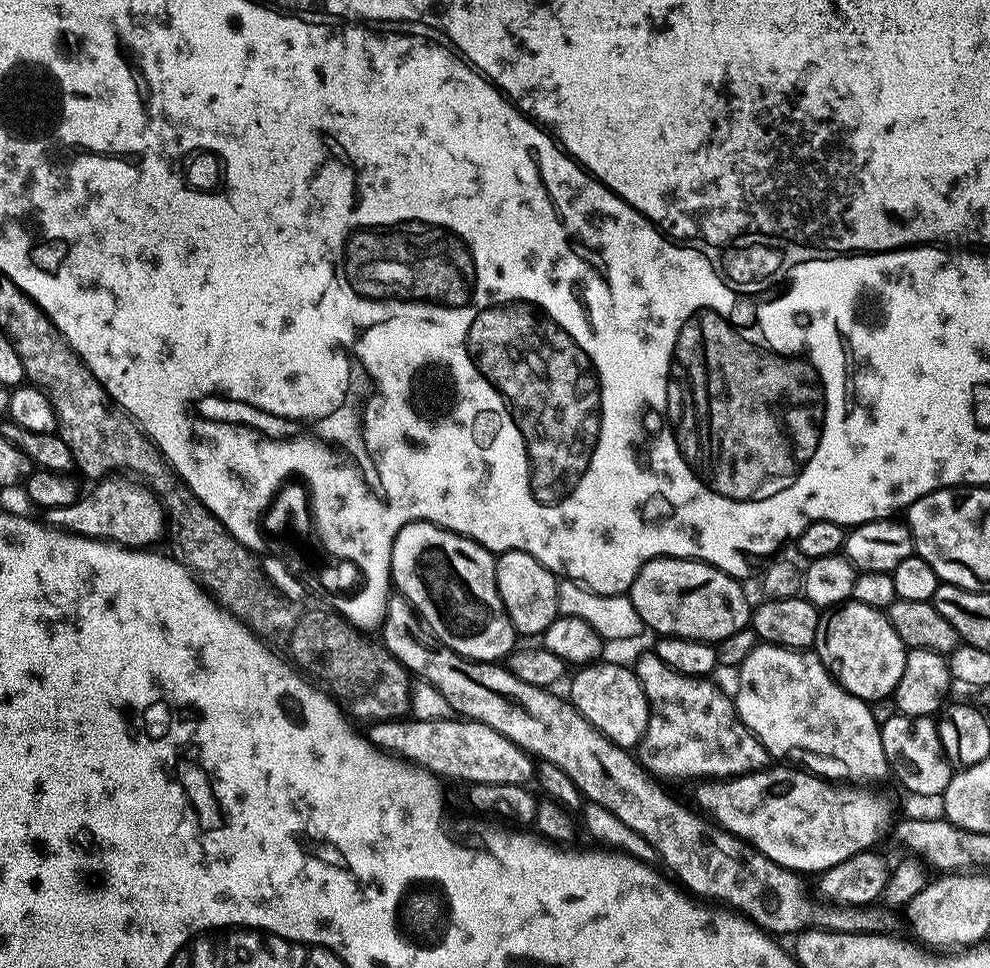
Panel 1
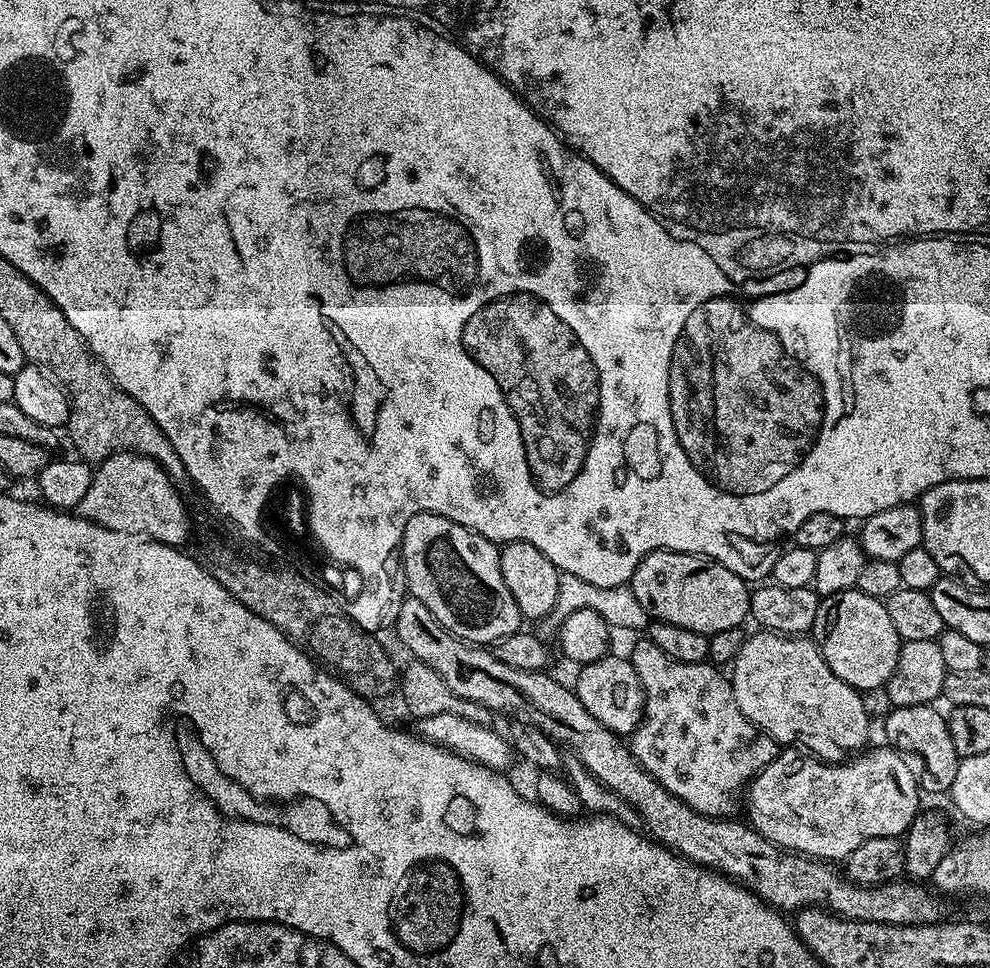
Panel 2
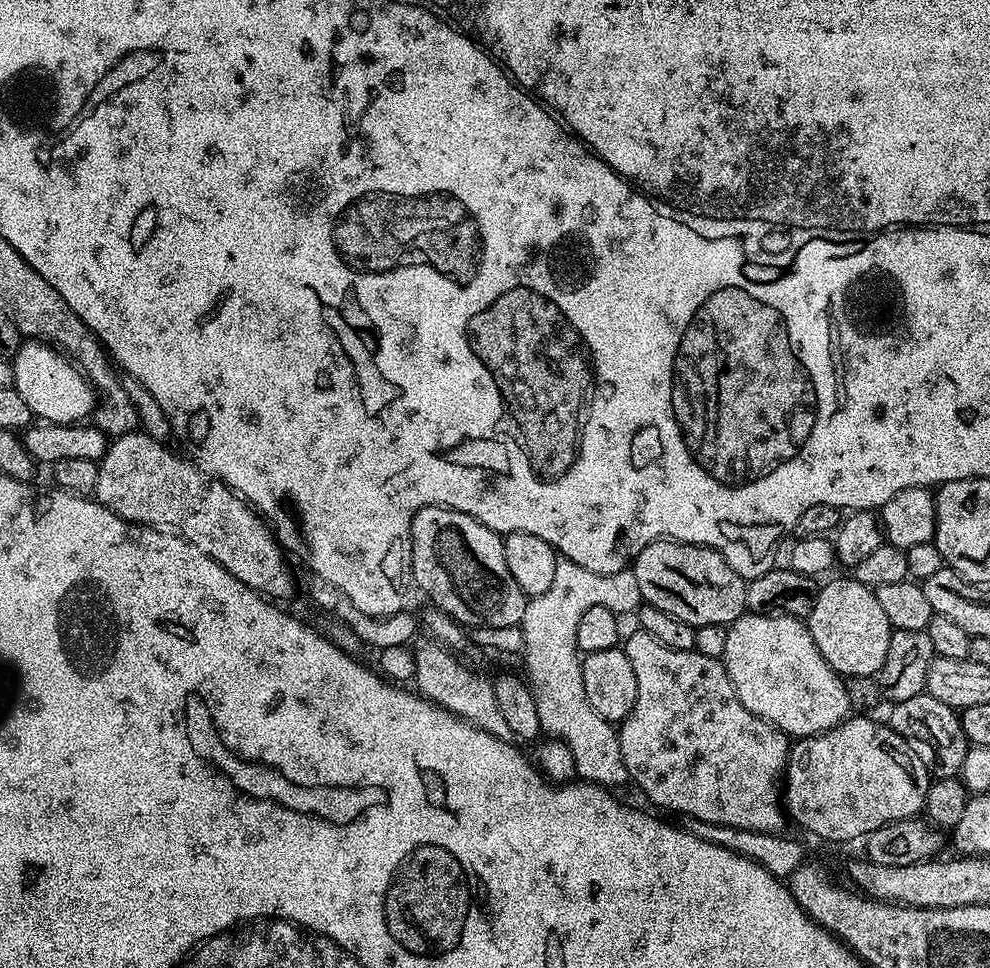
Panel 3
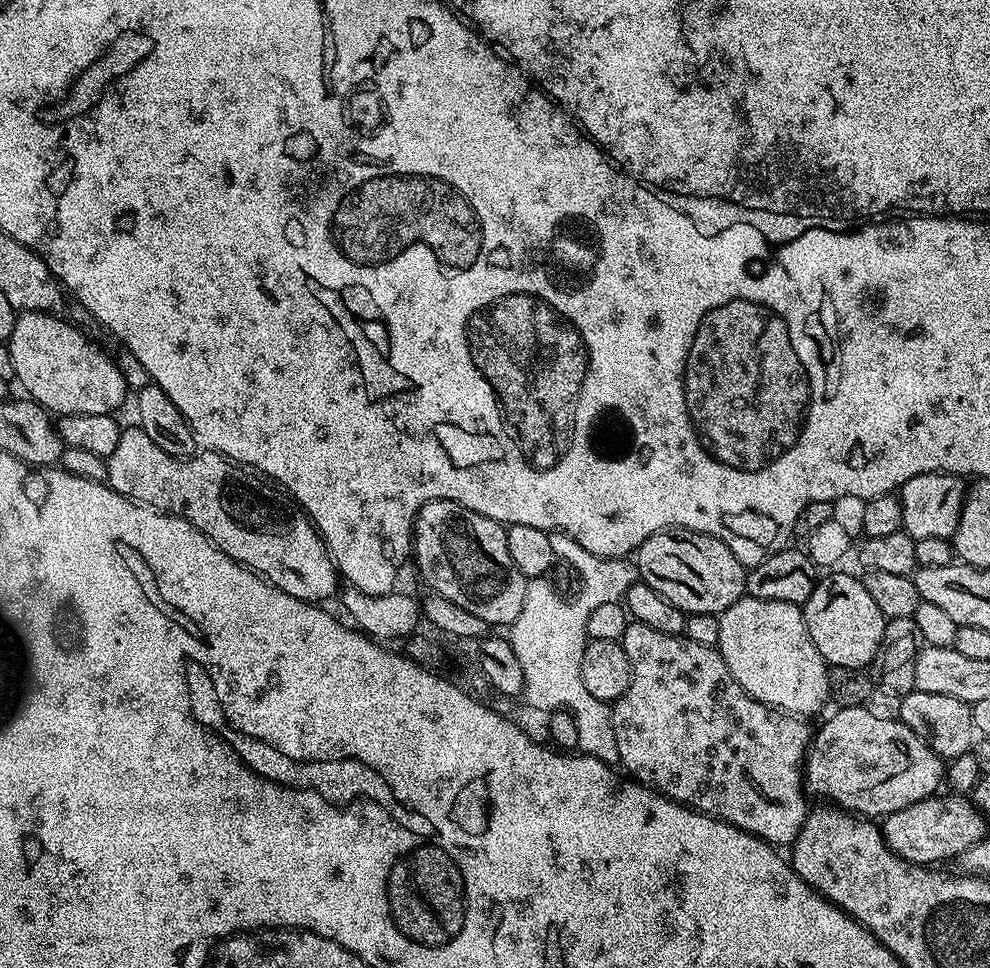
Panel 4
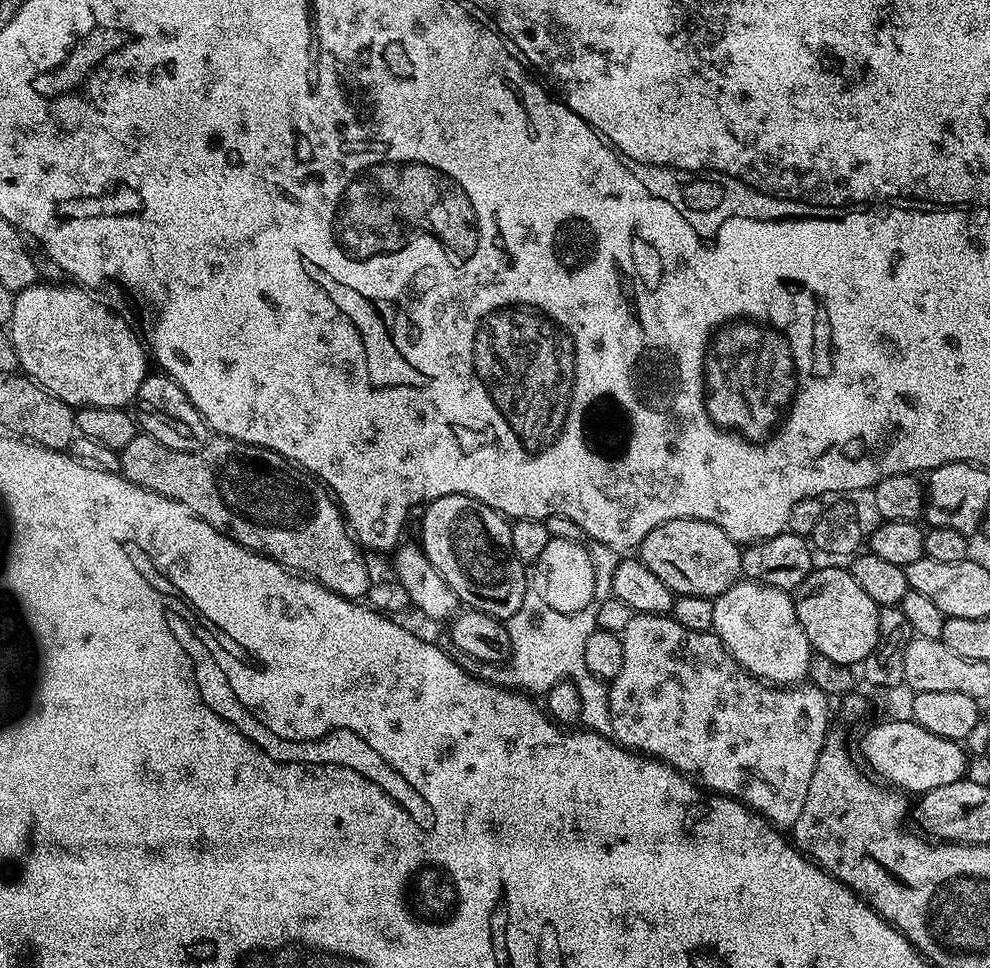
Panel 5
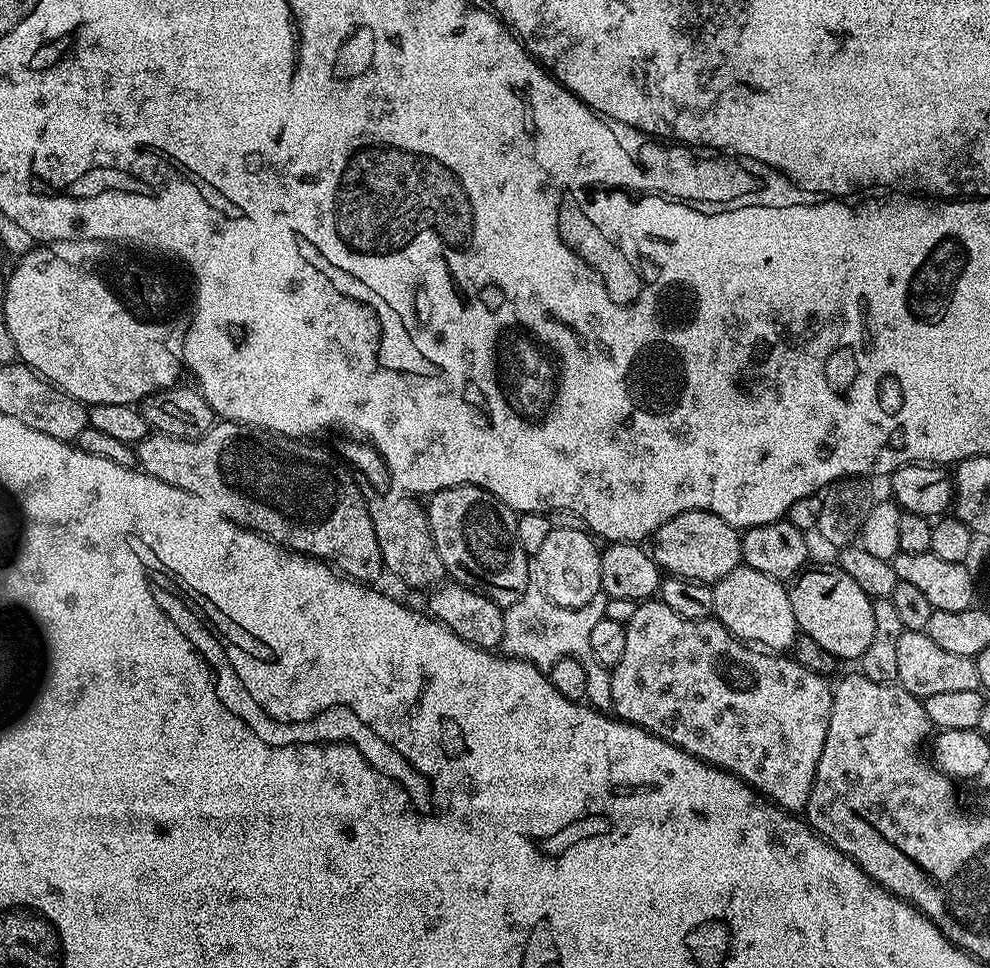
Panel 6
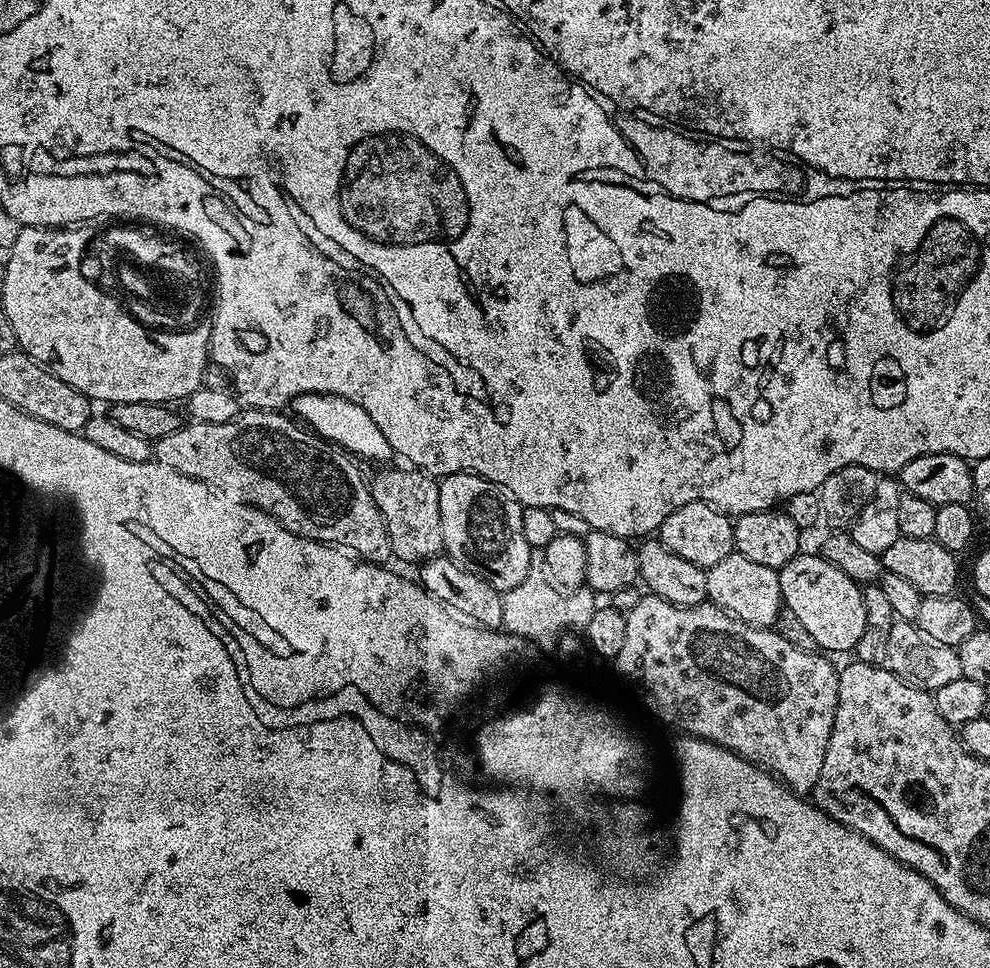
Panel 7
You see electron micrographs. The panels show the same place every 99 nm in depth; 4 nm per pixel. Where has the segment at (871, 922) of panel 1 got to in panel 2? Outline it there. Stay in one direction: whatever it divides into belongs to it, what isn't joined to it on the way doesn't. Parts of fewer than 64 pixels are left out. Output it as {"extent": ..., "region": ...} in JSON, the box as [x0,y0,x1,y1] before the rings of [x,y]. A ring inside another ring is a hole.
{"extent":[394,594,944,924],"region":[[[410,594],[405,595],[402,602],[402,610],[398,610],[398,618],[394,625],[394,633],[409,648],[415,659],[422,661],[426,666],[432,667],[441,676],[442,681],[453,693],[462,699],[478,703],[486,707],[492,714],[498,712],[513,712],[521,721],[533,724],[535,728],[541,728],[549,738],[555,740],[557,745],[563,746],[571,755],[577,756],[614,794],[621,796],[635,812],[639,812],[643,827],[647,835],[655,840],[657,844],[663,844],[675,852],[677,856],[684,856],[692,863],[700,865],[701,868],[711,868],[713,872],[728,877],[748,888],[755,896],[760,897],[769,908],[779,910],[784,914],[795,914],[801,908],[827,908],[835,912],[837,916],[847,920],[858,922],[882,922],[883,924],[934,924],[941,919],[944,908],[935,900],[937,897],[931,891],[927,892],[925,885],[913,882],[907,878],[891,880],[888,884],[856,884],[849,880],[843,871],[840,872],[835,863],[826,860],[817,860],[810,856],[801,856],[798,852],[787,852],[785,848],[771,844],[762,834],[753,830],[752,825],[740,818],[721,818],[719,816],[707,816],[698,814],[686,802],[682,802],[674,794],[670,794],[652,775],[645,770],[636,760],[631,747],[622,739],[617,732],[611,732],[586,706],[582,706],[580,699],[576,697],[575,691],[564,684],[559,684],[554,677],[548,676],[547,671],[527,672],[526,670],[514,670],[514,666],[506,666],[506,662],[498,662],[495,651],[479,644],[467,644],[465,640],[459,640],[454,634],[450,634],[426,610],[423,602],[418,602]]]}

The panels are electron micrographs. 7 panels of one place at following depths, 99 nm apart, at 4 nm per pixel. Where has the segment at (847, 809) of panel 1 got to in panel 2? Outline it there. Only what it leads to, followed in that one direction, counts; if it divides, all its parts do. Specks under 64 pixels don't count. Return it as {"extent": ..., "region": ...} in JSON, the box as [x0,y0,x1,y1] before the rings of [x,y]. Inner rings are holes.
{"extent":[746,746,922,862],"region":[[[891,746],[883,747],[876,748],[873,752],[868,752],[869,750],[861,751],[859,754],[853,755],[856,756],[853,760],[844,760],[841,764],[827,764],[824,760],[811,760],[806,753],[799,752],[799,747],[785,747],[748,785],[746,789],[747,823],[751,824],[753,830],[758,834],[762,834],[762,838],[766,838],[771,844],[777,844],[780,848],[785,848],[787,852],[798,852],[801,856],[810,856],[817,860],[829,862],[847,861],[848,856],[854,854],[854,850],[858,850],[858,846],[862,846],[862,842],[870,842],[870,838],[903,837],[907,833],[908,827],[914,822],[916,813],[921,811],[920,796],[922,797],[922,784],[919,779],[916,781],[916,776],[912,773],[911,766],[904,761],[907,759],[901,753]]]}

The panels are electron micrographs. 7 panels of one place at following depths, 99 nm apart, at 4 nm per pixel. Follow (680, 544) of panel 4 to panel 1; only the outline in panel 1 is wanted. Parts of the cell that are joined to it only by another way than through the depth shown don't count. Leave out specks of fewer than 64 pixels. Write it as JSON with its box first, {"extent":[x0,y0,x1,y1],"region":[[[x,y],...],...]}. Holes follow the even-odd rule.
{"extent":[626,556,753,646],"region":[[[660,556],[644,563],[626,595],[634,602],[645,629],[653,628],[657,637],[677,636],[715,646],[749,627],[753,605],[748,604],[744,587],[736,577],[701,560]]]}

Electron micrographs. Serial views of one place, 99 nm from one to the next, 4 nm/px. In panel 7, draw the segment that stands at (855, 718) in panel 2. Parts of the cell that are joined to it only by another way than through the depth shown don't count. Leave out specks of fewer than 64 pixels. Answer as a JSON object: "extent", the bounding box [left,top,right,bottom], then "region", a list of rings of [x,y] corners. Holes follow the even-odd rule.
{"extent":[706,550,784,628],"region":[[[734,550],[726,558],[722,558],[722,562],[707,569],[707,573],[706,590],[711,603],[756,628],[772,628],[775,625],[784,602],[777,569],[762,566]]]}

